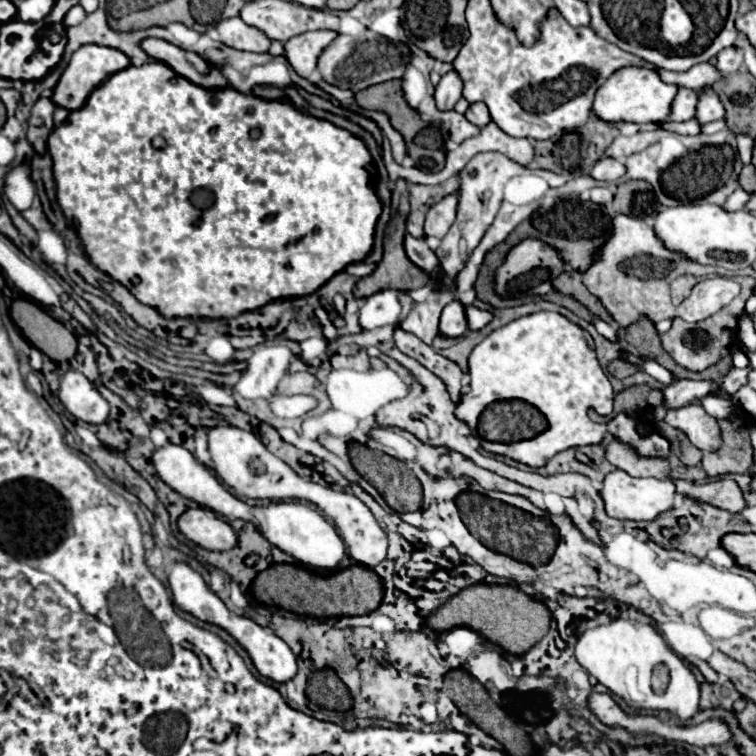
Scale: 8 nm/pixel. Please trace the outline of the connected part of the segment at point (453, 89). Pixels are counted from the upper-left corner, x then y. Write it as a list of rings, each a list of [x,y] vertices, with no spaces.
[[[455,69],[441,77],[439,85],[435,87],[435,101],[439,109],[453,109],[453,105],[463,97],[463,81]]]

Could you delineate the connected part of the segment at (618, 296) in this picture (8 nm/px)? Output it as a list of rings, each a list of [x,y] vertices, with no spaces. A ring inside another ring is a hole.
[[[615,215],[613,217],[613,235],[611,239],[601,247],[601,257],[597,263],[593,263],[585,273],[583,273],[583,283],[585,287],[597,295],[601,299],[601,303],[607,307],[607,311],[613,315],[613,319],[621,325],[627,327],[631,323],[637,321],[639,315],[647,315],[649,319],[653,319],[655,323],[667,317],[679,317],[679,313],[683,313],[685,317],[685,309],[669,309],[671,305],[671,297],[669,297],[669,285],[673,279],[677,279],[679,275],[711,275],[717,273],[719,269],[711,267],[711,265],[699,265],[697,261],[687,261],[687,257],[683,257],[683,253],[671,253],[671,249],[667,249],[663,245],[663,241],[659,241],[659,237],[655,237],[653,231],[655,216],[647,215],[647,217],[635,217],[631,215]]]

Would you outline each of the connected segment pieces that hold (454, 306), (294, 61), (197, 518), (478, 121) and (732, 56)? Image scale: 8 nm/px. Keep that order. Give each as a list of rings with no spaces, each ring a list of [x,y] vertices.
[[[451,301],[443,309],[439,329],[441,329],[441,335],[445,335],[445,337],[459,337],[469,329],[465,305],[461,301]]]
[[[319,29],[291,37],[285,43],[285,57],[301,77],[311,77],[317,71],[319,53],[323,53],[323,49],[331,45],[337,35],[337,31]]]
[[[205,507],[187,509],[179,517],[179,531],[209,551],[229,551],[235,547],[235,541],[239,541],[239,537],[235,537],[235,529],[217,517],[215,511]]]
[[[473,103],[473,105],[467,109],[465,117],[467,117],[473,125],[477,125],[477,127],[483,127],[483,125],[487,125],[487,123],[491,121],[489,109],[487,109],[487,105],[483,105],[483,103]]]
[[[729,47],[729,49],[723,49],[723,51],[717,55],[715,69],[717,69],[721,75],[729,75],[729,73],[739,71],[741,65],[743,65],[743,51],[741,51],[739,47]]]

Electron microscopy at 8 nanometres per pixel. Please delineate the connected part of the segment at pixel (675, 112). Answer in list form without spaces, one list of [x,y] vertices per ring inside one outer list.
[[[681,87],[675,101],[673,101],[673,109],[671,109],[671,121],[687,121],[691,117],[695,117],[695,105],[699,103],[699,97],[703,93],[707,93],[707,89],[701,89],[701,91],[695,91],[695,89],[687,89],[687,87]]]

